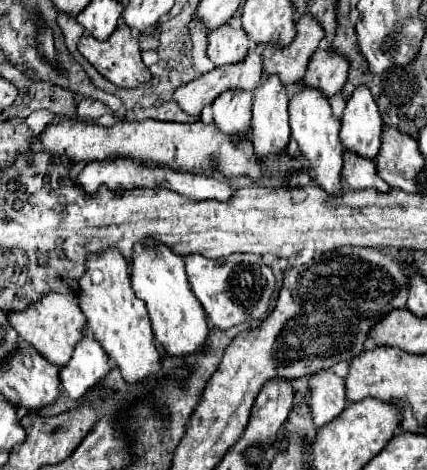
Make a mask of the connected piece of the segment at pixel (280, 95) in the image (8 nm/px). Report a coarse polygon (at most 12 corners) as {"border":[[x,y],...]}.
{"border":[[264,78],[252,102],[256,158],[290,140],[288,96]]}

